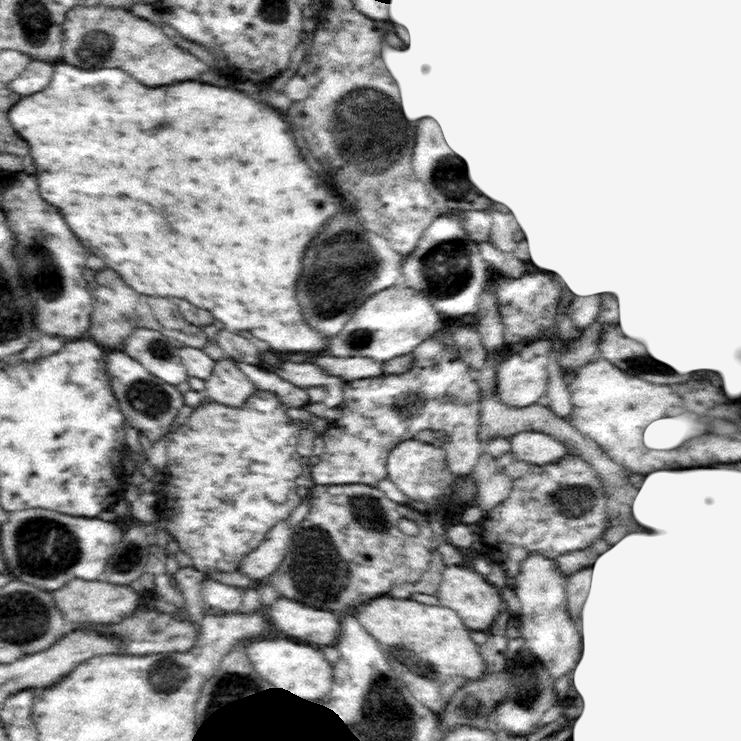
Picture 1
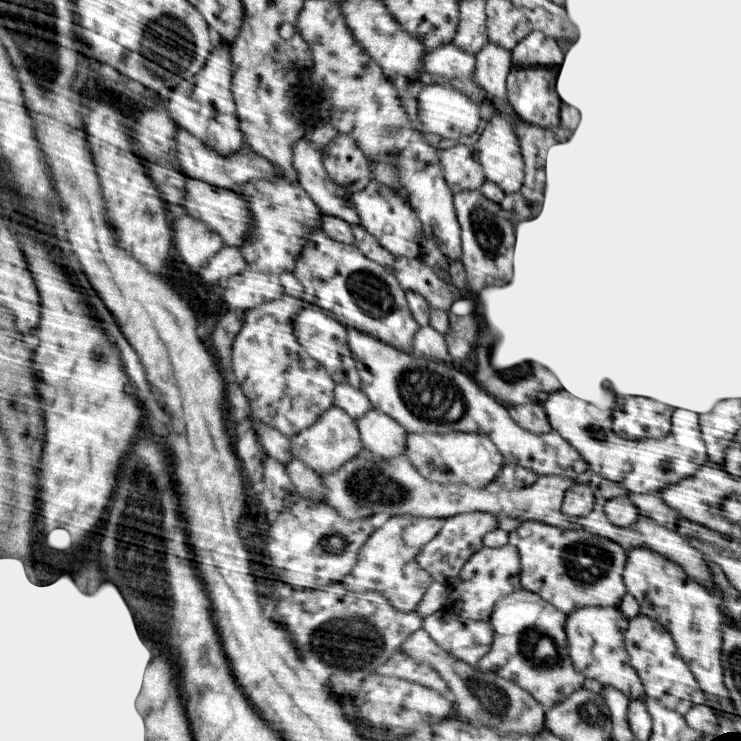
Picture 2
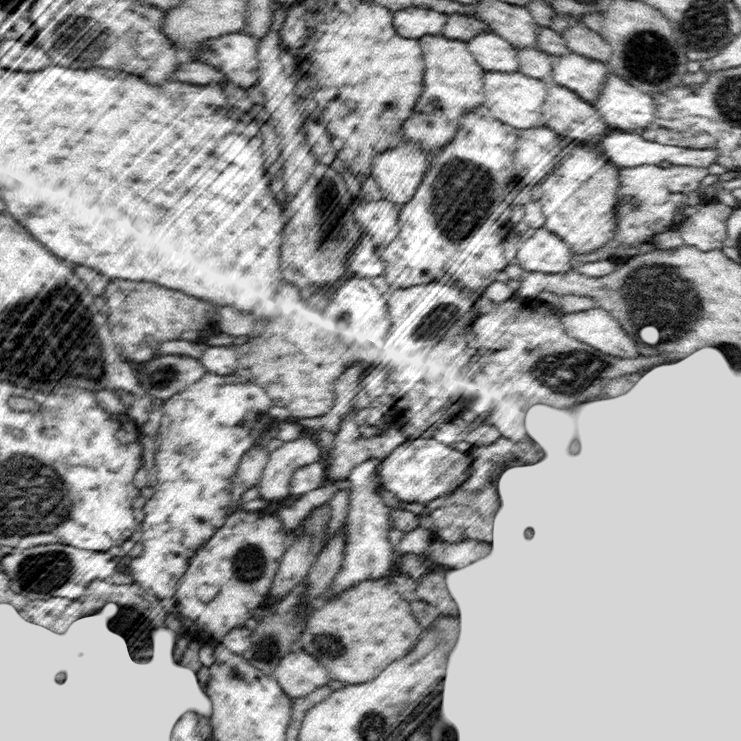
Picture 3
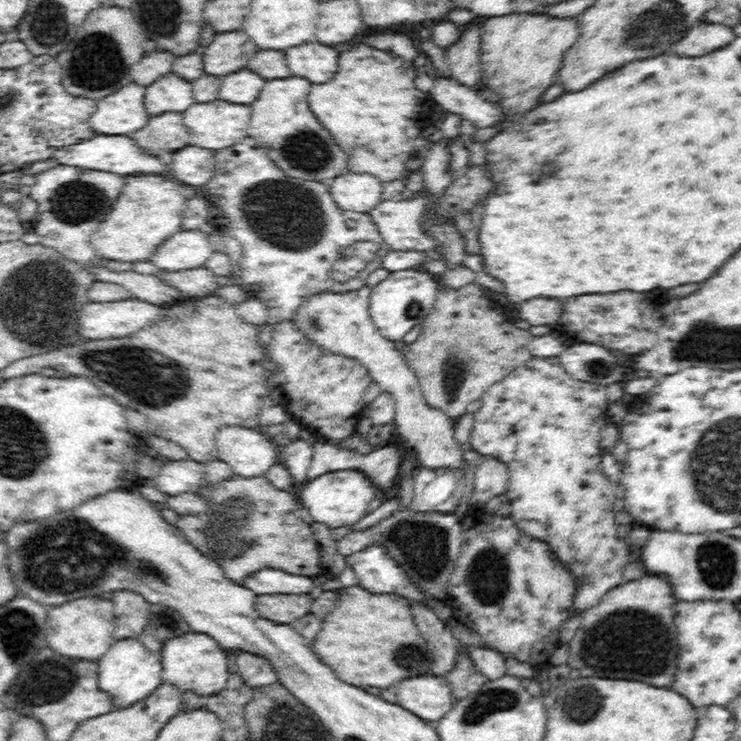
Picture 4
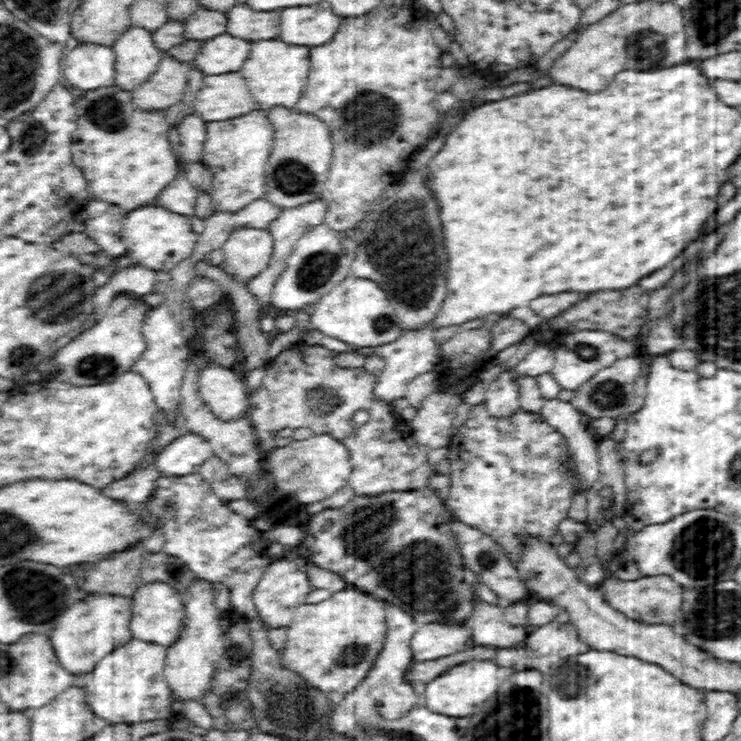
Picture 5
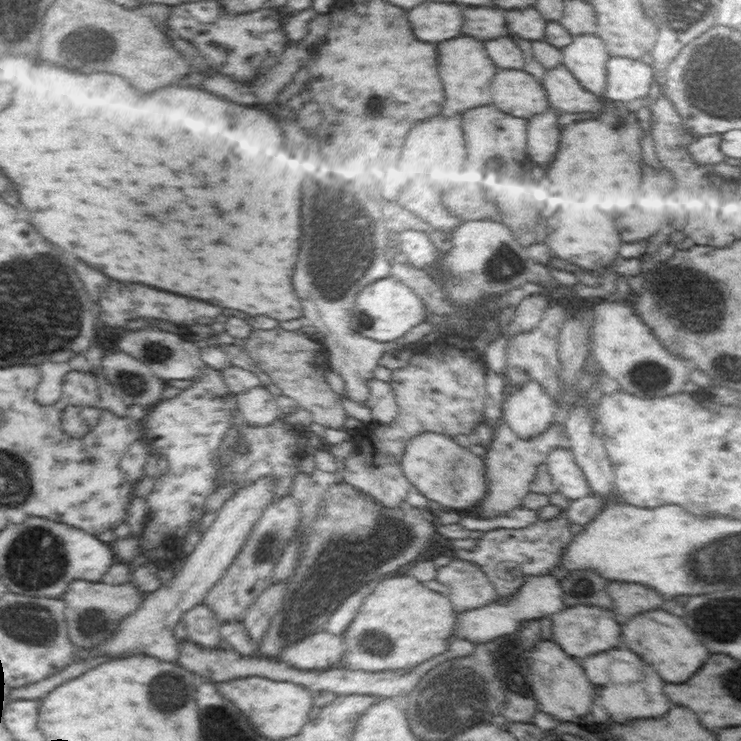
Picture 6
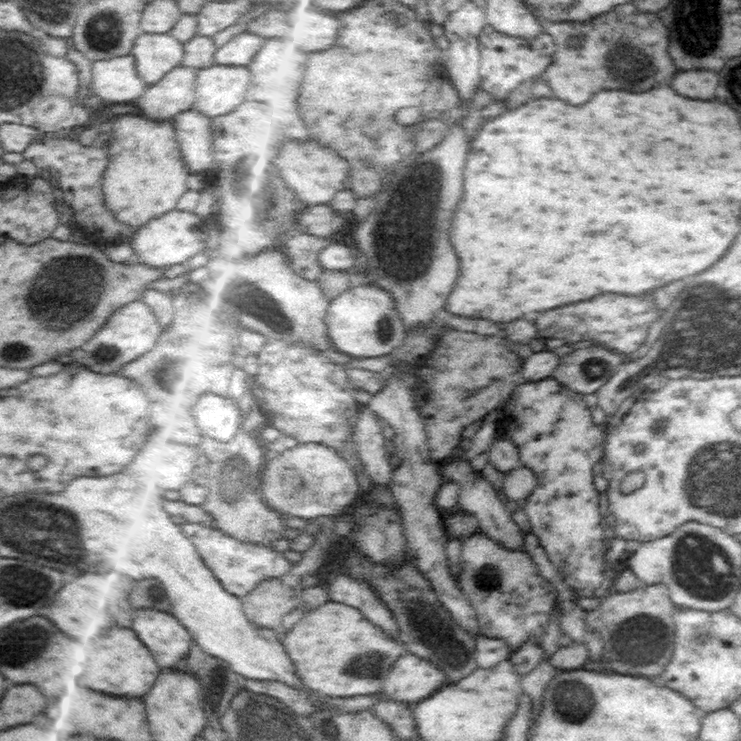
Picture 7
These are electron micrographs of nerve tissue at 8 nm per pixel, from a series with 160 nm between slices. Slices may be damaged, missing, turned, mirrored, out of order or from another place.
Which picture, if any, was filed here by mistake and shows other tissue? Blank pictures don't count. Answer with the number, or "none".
2

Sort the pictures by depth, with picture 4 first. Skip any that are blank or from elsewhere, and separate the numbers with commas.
4, 3, 7, 6, 5, 1

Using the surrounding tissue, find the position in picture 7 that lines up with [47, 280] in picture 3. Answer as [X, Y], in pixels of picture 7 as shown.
[715, 297]

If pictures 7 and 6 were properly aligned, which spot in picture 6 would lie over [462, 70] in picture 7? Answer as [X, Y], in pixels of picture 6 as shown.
[291, 65]

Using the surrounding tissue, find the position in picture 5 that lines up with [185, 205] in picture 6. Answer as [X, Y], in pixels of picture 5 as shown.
[565, 199]

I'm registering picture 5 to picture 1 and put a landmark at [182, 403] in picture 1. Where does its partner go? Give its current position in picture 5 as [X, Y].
[563, 401]

